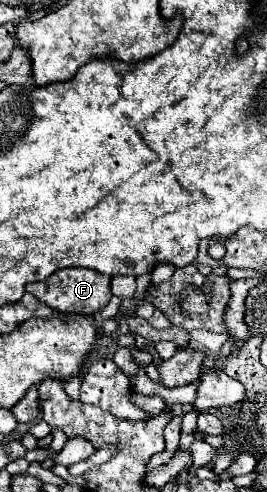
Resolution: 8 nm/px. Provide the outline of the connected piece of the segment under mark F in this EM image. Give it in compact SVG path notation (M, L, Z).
M64 268L64 270L58 270L44 282L30 282L26 286L26 292L34 294L36 298L40 298L50 308L54 308L58 312L66 312L66 314L72 314L72 312L78 312L78 314L100 312L108 304L108 300L112 298L110 278L106 274L100 274L100 272L88 270L88 268Z

